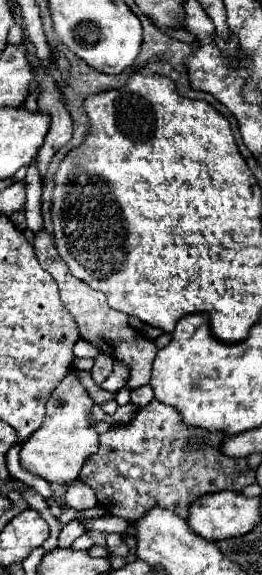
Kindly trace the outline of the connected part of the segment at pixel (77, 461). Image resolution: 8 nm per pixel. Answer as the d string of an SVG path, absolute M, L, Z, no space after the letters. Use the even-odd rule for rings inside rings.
M77 368L71 370L63 378L63 382L55 388L47 402L47 416L43 420L43 426L35 430L29 440L23 442L21 452L19 452L19 462L21 468L27 472L33 472L47 480L49 484L71 484L77 480L83 462L97 452L99 440L97 432L93 428L91 420L91 408L93 400L83 388L83 384L77 380Z

